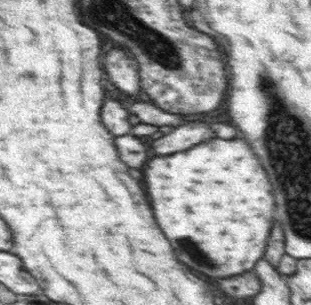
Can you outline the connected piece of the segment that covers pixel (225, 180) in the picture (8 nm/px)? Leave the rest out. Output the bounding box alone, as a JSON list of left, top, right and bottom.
[145,138,275,278]

